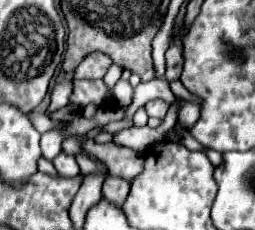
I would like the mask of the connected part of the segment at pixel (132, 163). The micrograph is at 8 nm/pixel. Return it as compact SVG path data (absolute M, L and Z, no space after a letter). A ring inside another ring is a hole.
M84 139L82 149L84 153L102 159L116 177L134 179L134 175L138 175L144 165L144 157L140 151L116 143L96 143L94 139Z

